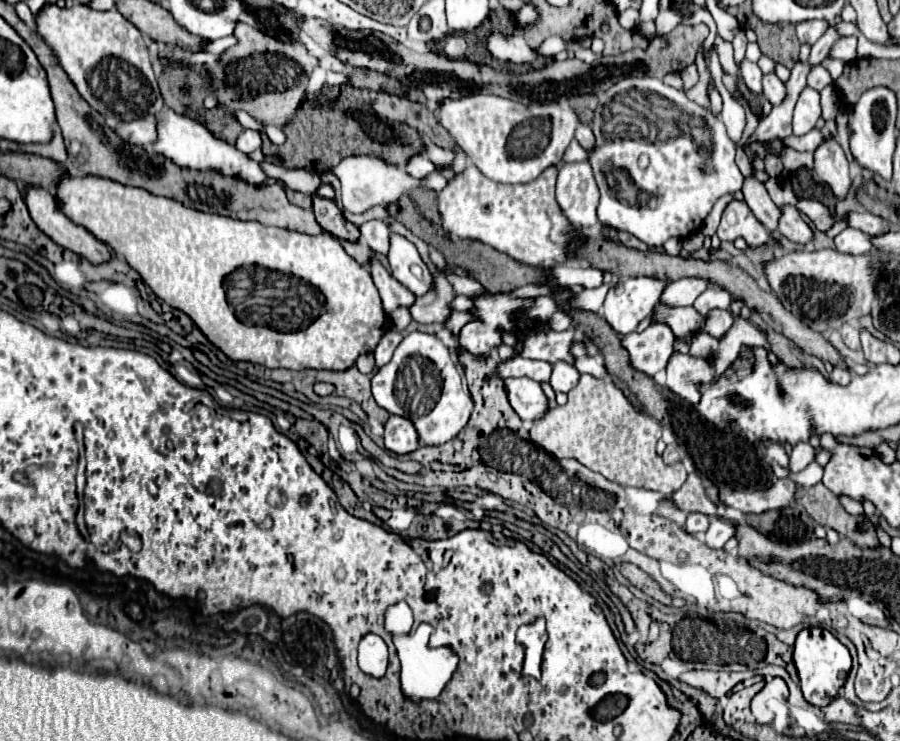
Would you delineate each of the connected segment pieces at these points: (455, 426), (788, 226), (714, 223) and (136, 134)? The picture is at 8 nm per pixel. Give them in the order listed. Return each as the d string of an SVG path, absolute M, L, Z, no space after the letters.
M405 334L401 344L395 348L391 362L375 372L371 390L381 408L413 422L419 442L425 446L439 446L453 440L469 422L473 412L473 398L463 386L457 360L435 334Z
M785 206L783 208L783 216L779 220L779 232L789 238L791 242L797 242L797 244L809 244L813 240L813 230L811 226L801 218L799 210L795 206Z
M727 194L723 197L721 197L713 206L711 212L707 216L707 218L704 220L703 225L700 229L701 233L704 236L713 236L716 234L716 230L718 228L721 214L723 213L723 210L725 209L725 206L733 200L732 194Z
M151 116L151 126L149 126L149 122L145 124L141 120L133 120L129 124L119 126L117 132L125 142L131 142L131 144L145 144L145 142L149 142L149 136L151 136L151 144L157 140L157 126L155 126L153 116Z

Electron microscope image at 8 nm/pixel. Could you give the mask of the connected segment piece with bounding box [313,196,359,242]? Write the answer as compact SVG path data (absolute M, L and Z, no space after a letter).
M313 198L313 210L315 218L321 224L321 228L337 238L357 242L359 240L359 228L351 222L347 222L335 202L329 202L327 198Z

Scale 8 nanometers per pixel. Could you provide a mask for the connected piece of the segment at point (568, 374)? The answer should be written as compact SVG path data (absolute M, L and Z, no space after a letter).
M557 362L553 364L553 374L551 374L551 386L555 392L569 392L573 386L577 386L581 374L577 372L575 366L567 362Z

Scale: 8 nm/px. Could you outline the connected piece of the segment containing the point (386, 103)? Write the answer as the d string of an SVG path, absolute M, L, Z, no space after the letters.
M377 92L371 98L373 102L373 110L387 120L397 120L397 122L405 122L413 128L417 128L419 132L423 132L425 136L429 136L431 142L435 142L441 148L447 150L455 150L455 142L453 138L449 138L449 132L439 124L437 116L419 102L411 102L405 96L395 96L395 94L387 94L387 92Z

